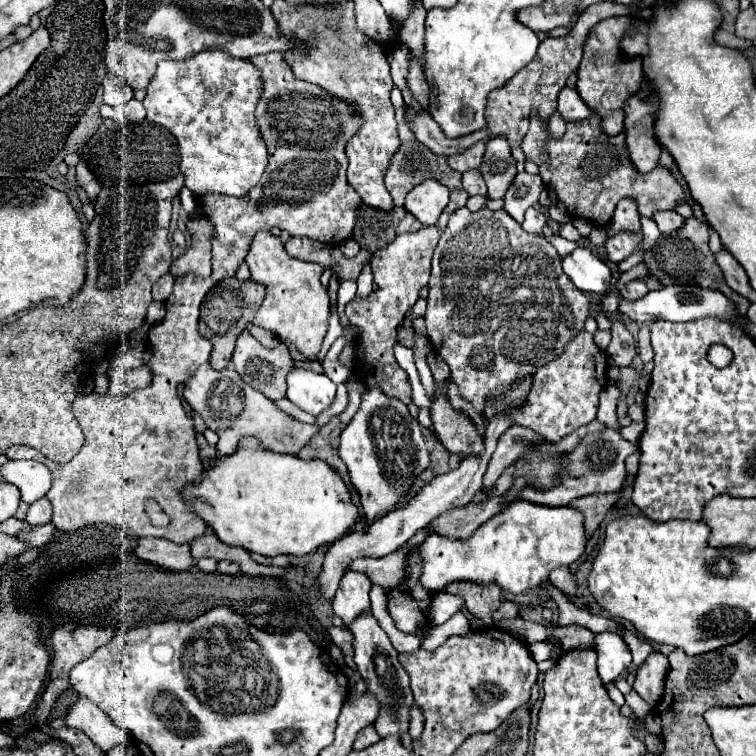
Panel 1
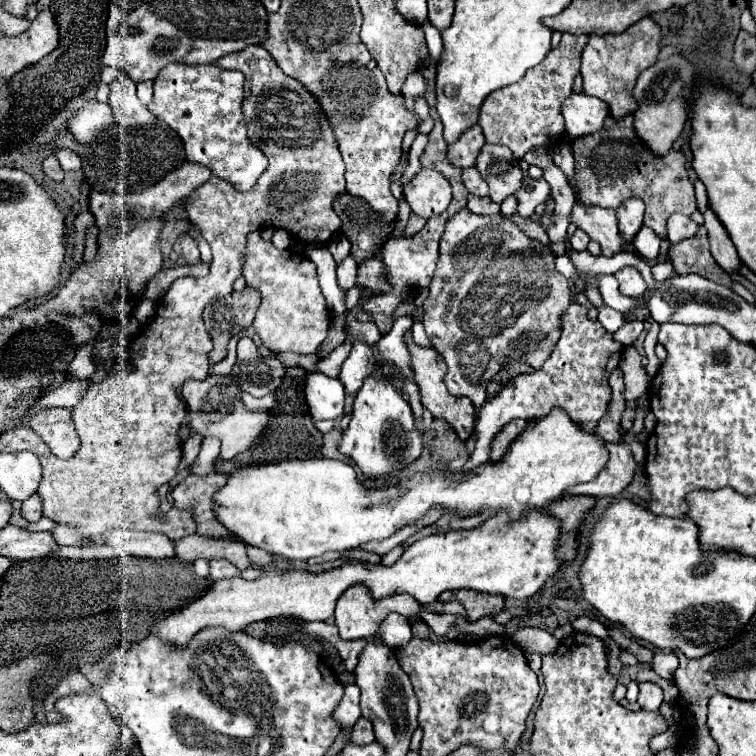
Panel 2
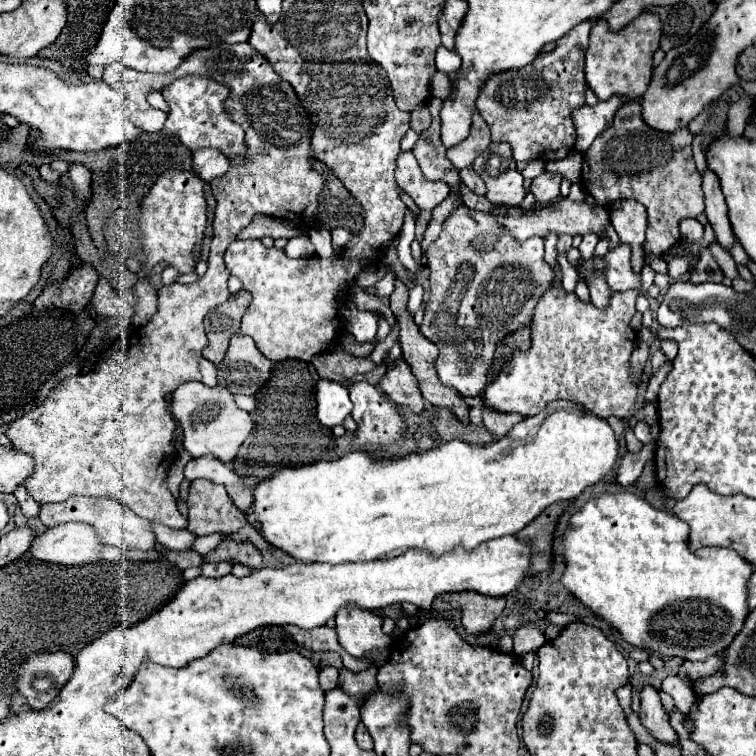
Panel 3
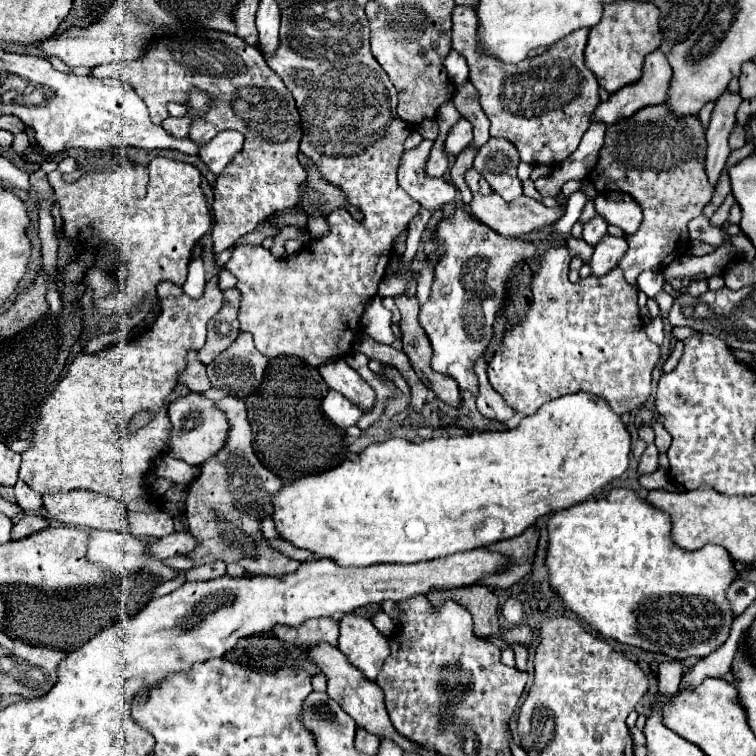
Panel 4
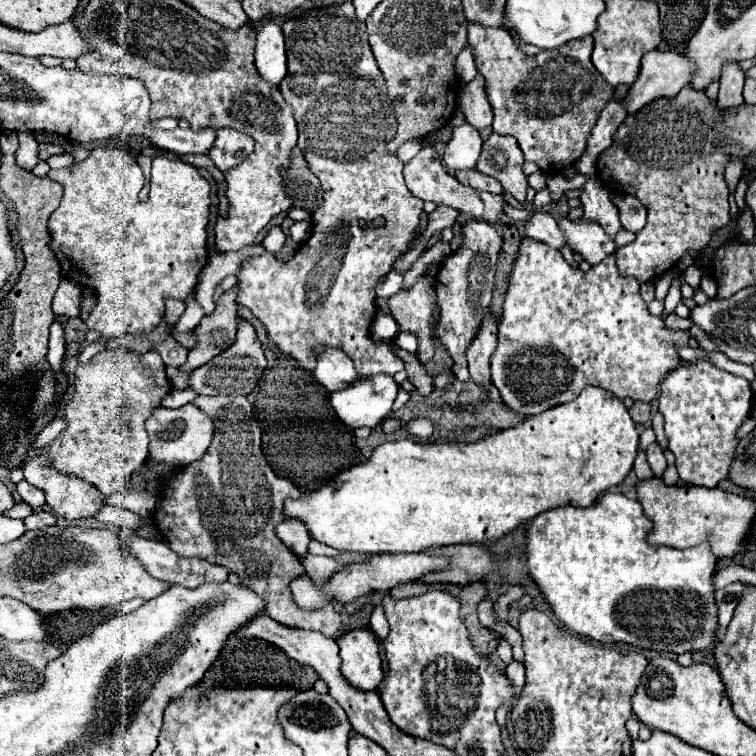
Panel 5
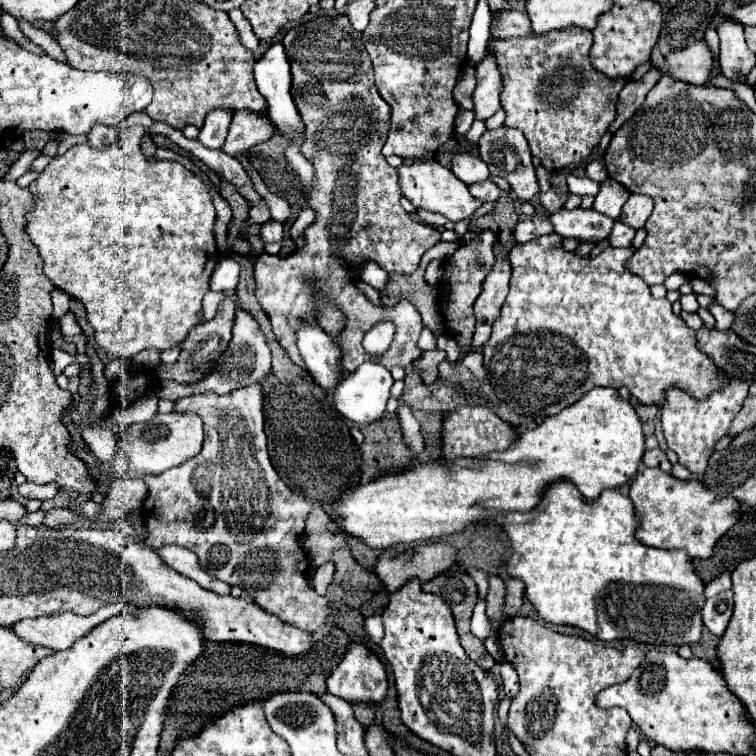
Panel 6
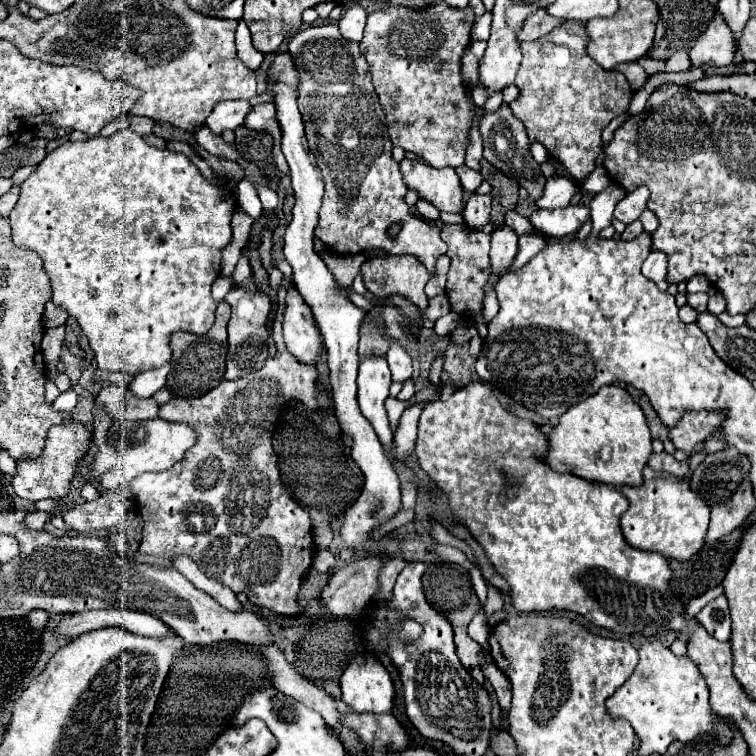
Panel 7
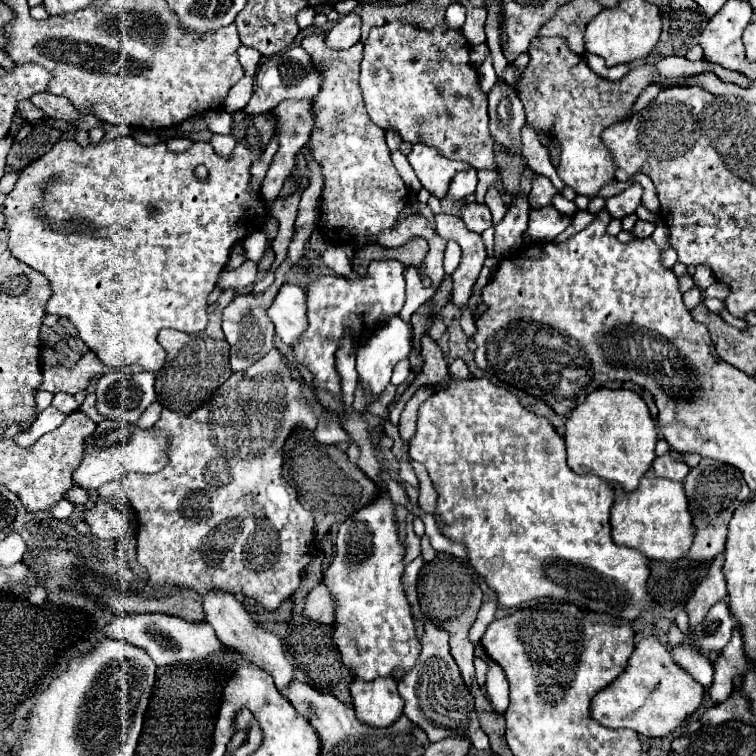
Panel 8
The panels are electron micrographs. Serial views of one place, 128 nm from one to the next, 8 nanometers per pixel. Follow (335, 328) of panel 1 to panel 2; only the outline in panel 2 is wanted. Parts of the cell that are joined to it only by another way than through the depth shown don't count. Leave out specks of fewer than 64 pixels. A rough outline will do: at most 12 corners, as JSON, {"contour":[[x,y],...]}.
{"contour":[[346,314],[346,340],[378,344],[380,332],[374,322],[358,322]]}

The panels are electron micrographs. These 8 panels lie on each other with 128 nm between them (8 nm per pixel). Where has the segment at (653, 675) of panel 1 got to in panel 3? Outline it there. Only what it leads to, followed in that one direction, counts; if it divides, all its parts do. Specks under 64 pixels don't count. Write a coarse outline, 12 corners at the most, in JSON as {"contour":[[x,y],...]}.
{"contour":[[652,684],[640,690],[642,724],[656,740],[674,744],[676,732]]}

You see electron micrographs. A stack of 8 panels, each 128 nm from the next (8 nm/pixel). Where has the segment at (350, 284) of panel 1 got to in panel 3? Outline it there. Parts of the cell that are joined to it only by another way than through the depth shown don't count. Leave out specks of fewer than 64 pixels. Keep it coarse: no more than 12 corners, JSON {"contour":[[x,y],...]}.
{"contour":[[315,227],[308,236],[321,258],[333,258],[331,234]]}

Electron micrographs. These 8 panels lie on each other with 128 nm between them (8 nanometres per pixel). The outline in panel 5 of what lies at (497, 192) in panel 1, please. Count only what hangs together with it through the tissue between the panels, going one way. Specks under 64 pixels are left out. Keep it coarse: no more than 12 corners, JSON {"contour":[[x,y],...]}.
{"contour":[[492,132],[476,170],[524,202],[528,180],[516,138]]}

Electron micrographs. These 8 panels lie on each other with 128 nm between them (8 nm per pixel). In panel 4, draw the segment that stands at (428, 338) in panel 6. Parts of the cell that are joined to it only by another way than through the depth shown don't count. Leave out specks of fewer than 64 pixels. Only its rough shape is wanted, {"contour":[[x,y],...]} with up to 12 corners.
{"contour":[[374,296],[366,306],[362,330],[392,344],[390,310]]}

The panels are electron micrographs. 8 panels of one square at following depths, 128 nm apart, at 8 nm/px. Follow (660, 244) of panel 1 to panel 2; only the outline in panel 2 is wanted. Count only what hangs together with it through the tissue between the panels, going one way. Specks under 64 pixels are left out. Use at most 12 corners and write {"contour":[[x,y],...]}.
{"contour":[[704,226],[670,244],[666,256],[680,276],[694,272],[732,286],[712,260]]}

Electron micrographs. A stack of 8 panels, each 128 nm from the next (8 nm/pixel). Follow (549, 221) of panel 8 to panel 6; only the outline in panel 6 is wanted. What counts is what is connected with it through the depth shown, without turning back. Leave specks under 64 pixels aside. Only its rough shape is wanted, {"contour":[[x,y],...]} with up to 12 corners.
{"contour":[[596,210],[550,214],[554,232],[598,244],[614,220]]}

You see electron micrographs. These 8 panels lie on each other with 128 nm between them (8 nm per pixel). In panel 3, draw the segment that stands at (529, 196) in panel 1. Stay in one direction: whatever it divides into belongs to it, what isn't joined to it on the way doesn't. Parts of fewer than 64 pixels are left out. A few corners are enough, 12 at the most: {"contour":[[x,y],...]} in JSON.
{"contour":[[544,172],[532,180],[530,192],[546,206],[560,194],[560,174]]}

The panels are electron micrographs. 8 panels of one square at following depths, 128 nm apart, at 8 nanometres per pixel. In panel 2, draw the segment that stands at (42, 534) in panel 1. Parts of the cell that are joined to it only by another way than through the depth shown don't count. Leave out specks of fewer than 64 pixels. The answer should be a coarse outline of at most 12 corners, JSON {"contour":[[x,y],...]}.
{"contour":[[56,524],[52,532],[60,546],[82,546],[76,528]]}

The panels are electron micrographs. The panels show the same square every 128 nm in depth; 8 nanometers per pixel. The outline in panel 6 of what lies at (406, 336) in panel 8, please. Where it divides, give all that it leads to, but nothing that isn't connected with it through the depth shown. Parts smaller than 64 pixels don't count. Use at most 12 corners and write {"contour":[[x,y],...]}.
{"contour":[[362,364],[334,390],[336,410],[376,422],[394,378]]}

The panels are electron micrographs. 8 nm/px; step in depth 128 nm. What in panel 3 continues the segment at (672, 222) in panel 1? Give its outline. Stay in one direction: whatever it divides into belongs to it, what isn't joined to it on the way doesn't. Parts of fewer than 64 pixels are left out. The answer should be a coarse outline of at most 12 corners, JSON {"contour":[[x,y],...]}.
{"contour":[[696,218],[680,222],[684,242],[696,242],[704,234],[704,226]]}

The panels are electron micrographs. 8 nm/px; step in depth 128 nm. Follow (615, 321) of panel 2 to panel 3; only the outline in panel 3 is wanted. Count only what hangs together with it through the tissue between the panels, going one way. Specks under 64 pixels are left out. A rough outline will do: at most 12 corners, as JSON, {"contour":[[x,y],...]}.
{"contour":[[600,276],[592,278],[588,288],[592,304],[606,308],[610,286]]}

